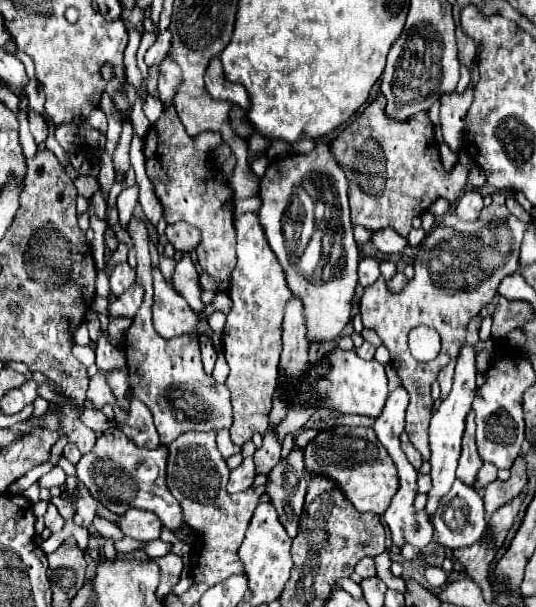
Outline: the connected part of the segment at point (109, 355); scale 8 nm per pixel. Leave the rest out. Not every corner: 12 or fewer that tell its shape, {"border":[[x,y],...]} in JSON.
{"border":[[103,335],[95,349],[95,365],[109,373],[125,367],[123,351]]}

